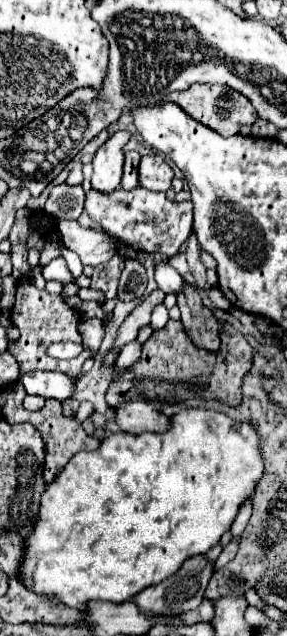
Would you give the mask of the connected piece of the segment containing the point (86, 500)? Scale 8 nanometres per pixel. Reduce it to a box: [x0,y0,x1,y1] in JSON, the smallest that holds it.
[21,407,265,609]

